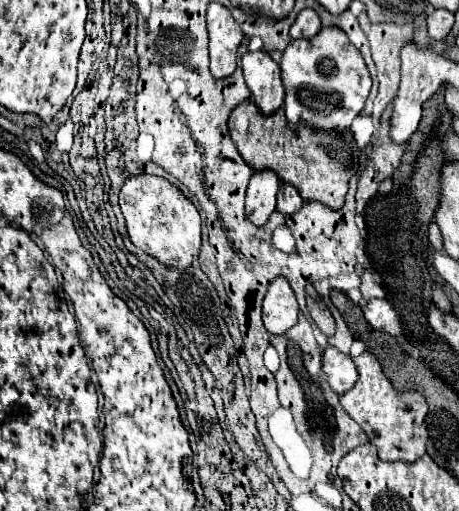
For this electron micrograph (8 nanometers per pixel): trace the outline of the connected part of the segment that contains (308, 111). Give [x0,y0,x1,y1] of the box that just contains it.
[281,26,371,130]

